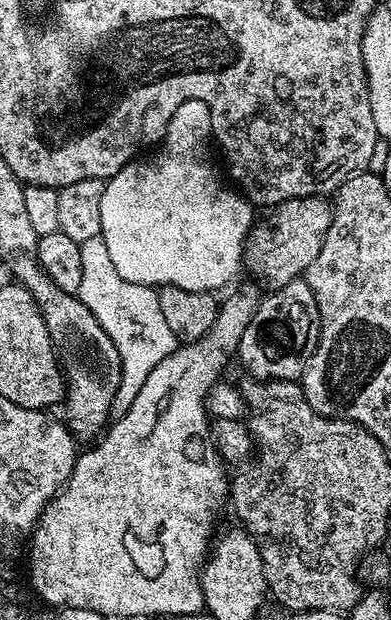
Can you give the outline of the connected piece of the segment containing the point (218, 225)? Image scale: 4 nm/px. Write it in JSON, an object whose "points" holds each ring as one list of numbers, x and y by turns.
{"points":[[184,100,182,106,176,108,176,112,166,129,166,136,154,152,158,154,152,155,147,162,142,162,143,160,129,162,127,166,120,168,120,172,116,172,111,178,105,179,104,196,100,198,100,228,102,229,100,236,104,240,104,244,108,244,108,256,112,256,112,264,116,264,116,272,120,272,120,276,124,276,124,280,132,280,134,284,144,284,155,288,175,286,176,288,184,288,188,292,205,294,207,292,218,292,221,286,228,285,237,276,238,266,240,270,244,262,246,238,256,222,256,219,254,219,256,210,237,189,231,188,229,185,226,187,222,183,217,168,210,163,211,143,208,139,211,134,212,116,210,115,210,109,204,104,204,100]]}

